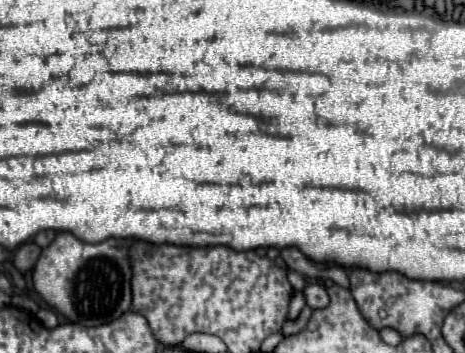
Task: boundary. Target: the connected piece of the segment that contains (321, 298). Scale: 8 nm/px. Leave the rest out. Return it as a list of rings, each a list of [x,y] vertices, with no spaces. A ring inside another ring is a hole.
[[[309,285],[305,287],[305,299],[307,299],[307,305],[311,309],[321,309],[321,307],[327,307],[329,305],[329,295],[327,295],[327,289],[321,287],[321,285]]]

